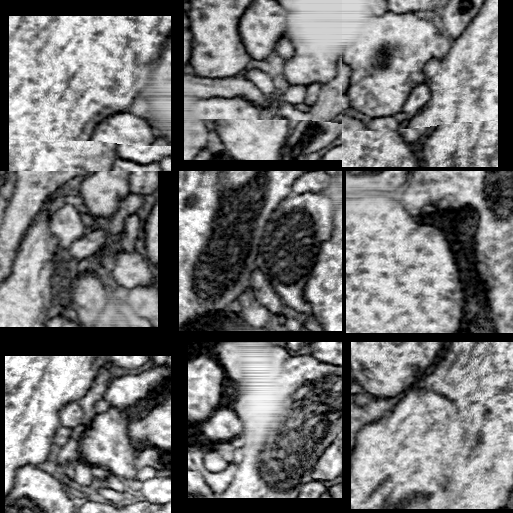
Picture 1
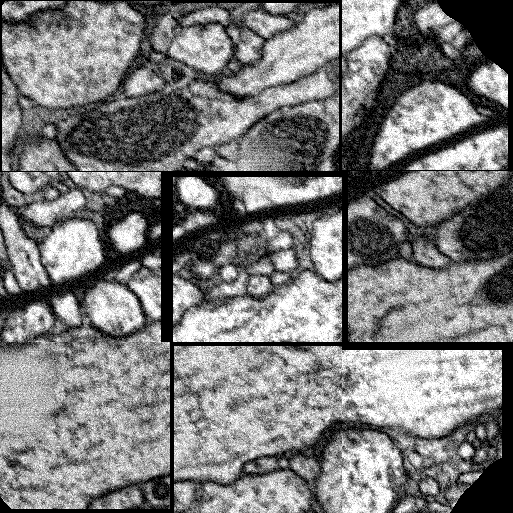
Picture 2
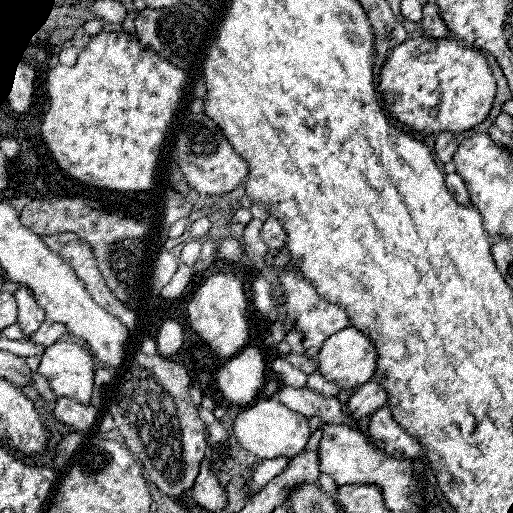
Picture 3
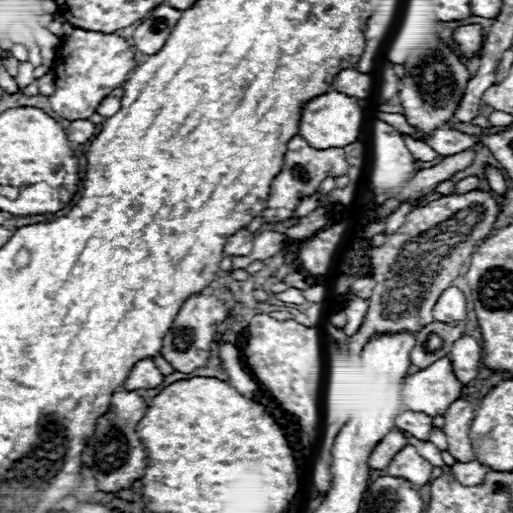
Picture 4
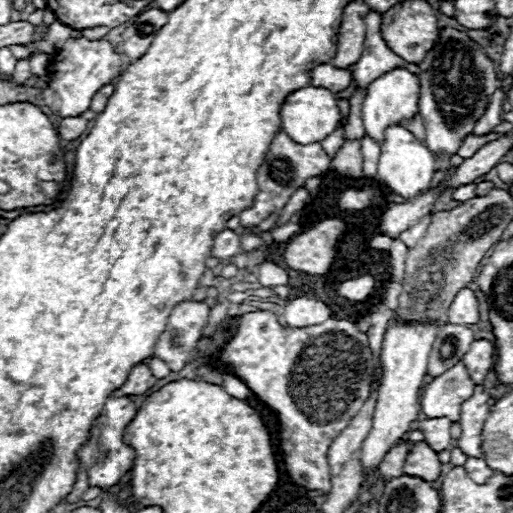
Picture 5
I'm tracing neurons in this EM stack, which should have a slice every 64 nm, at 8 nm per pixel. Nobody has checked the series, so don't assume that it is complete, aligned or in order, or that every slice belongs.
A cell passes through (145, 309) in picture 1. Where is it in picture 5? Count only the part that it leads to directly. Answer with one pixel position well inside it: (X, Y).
(478, 471)

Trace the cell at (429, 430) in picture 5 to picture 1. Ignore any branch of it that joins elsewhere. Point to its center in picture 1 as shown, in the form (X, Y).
(66, 224)

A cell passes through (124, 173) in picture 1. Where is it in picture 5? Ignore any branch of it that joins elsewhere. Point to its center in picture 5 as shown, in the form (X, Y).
(443, 397)

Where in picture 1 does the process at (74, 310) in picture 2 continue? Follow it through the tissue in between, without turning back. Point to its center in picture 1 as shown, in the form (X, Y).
(197, 87)

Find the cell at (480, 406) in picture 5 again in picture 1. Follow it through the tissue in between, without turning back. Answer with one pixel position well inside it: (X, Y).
(130, 270)

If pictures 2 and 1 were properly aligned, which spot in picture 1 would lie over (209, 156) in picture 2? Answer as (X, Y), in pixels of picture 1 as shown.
(232, 463)

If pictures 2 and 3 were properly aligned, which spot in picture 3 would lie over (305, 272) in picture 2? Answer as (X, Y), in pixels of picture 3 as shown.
(251, 192)

